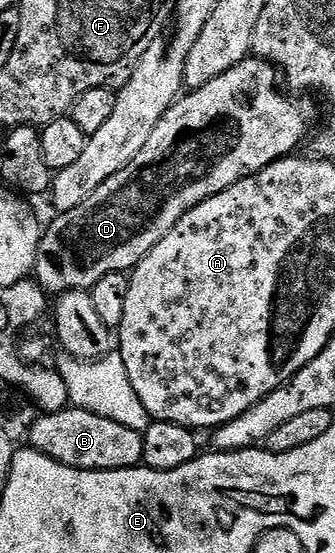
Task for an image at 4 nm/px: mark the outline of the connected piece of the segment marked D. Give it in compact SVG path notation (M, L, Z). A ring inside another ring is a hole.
M248 56L241 64L229 68L229 72L221 72L221 76L217 76L217 80L211 80L209 84L176 98L175 103L165 112L165 116L161 116L157 128L153 128L153 136L149 136L145 148L141 148L141 152L137 152L137 156L133 156L133 160L129 164L125 164L125 168L121 168L121 172L109 176L109 180L105 180L105 184L101 184L101 188L97 188L97 192L93 192L81 204L77 204L77 208L62 211L55 216L59 218L53 219L51 227L48 225L42 231L39 244L41 253L33 273L39 285L51 296L67 294L70 290L90 291L91 287L97 284L97 280L101 280L101 276L109 276L115 270L124 272L134 270L135 265L141 260L145 260L145 256L149 256L149 252L153 252L153 248L162 238L169 236L169 232L177 224L177 220L181 220L181 216L185 216L185 212L189 212L193 208L197 208L197 204L217 196L217 192L225 192L225 188L233 188L233 184L237 184L242 178L253 176L264 170L269 164L294 155L298 151L295 149L306 140L307 133L311 130L311 121L315 118L315 106L311 102L298 102L297 99L290 98L290 96L295 97L290 93L282 94L279 91L279 82L281 86L281 74L276 67L266 62L264 58Z

